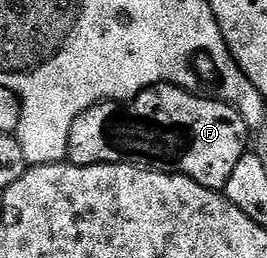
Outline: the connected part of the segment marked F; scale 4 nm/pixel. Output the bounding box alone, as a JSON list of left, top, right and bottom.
[67,83,250,190]

